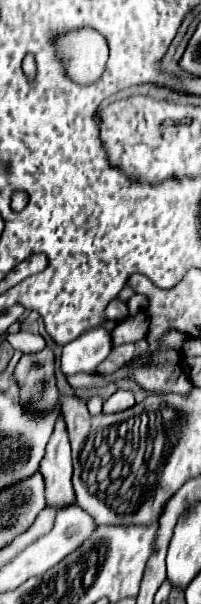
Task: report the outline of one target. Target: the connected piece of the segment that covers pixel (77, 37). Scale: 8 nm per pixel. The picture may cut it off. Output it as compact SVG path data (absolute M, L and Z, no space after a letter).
M82 28L64 38L60 36L60 40L56 42L66 64L66 72L74 82L92 84L102 76L108 58L108 48L98 32Z

